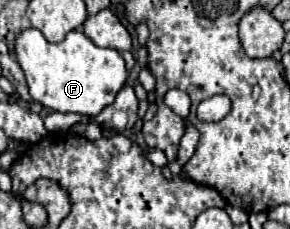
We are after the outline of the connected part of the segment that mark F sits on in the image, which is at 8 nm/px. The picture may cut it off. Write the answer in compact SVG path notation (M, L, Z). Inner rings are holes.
M26 29L16 39L16 57L26 75L30 97L58 113L96 117L104 107L114 103L128 79L120 53L116 49L96 47L82 31L70 31L62 43L48 43L38 29Z

